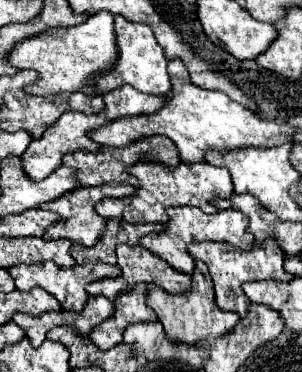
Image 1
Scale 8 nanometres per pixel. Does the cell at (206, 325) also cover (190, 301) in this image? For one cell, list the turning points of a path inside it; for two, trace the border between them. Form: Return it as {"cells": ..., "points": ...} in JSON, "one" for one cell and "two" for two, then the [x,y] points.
{"cells":"one","points":[[199,314]]}

